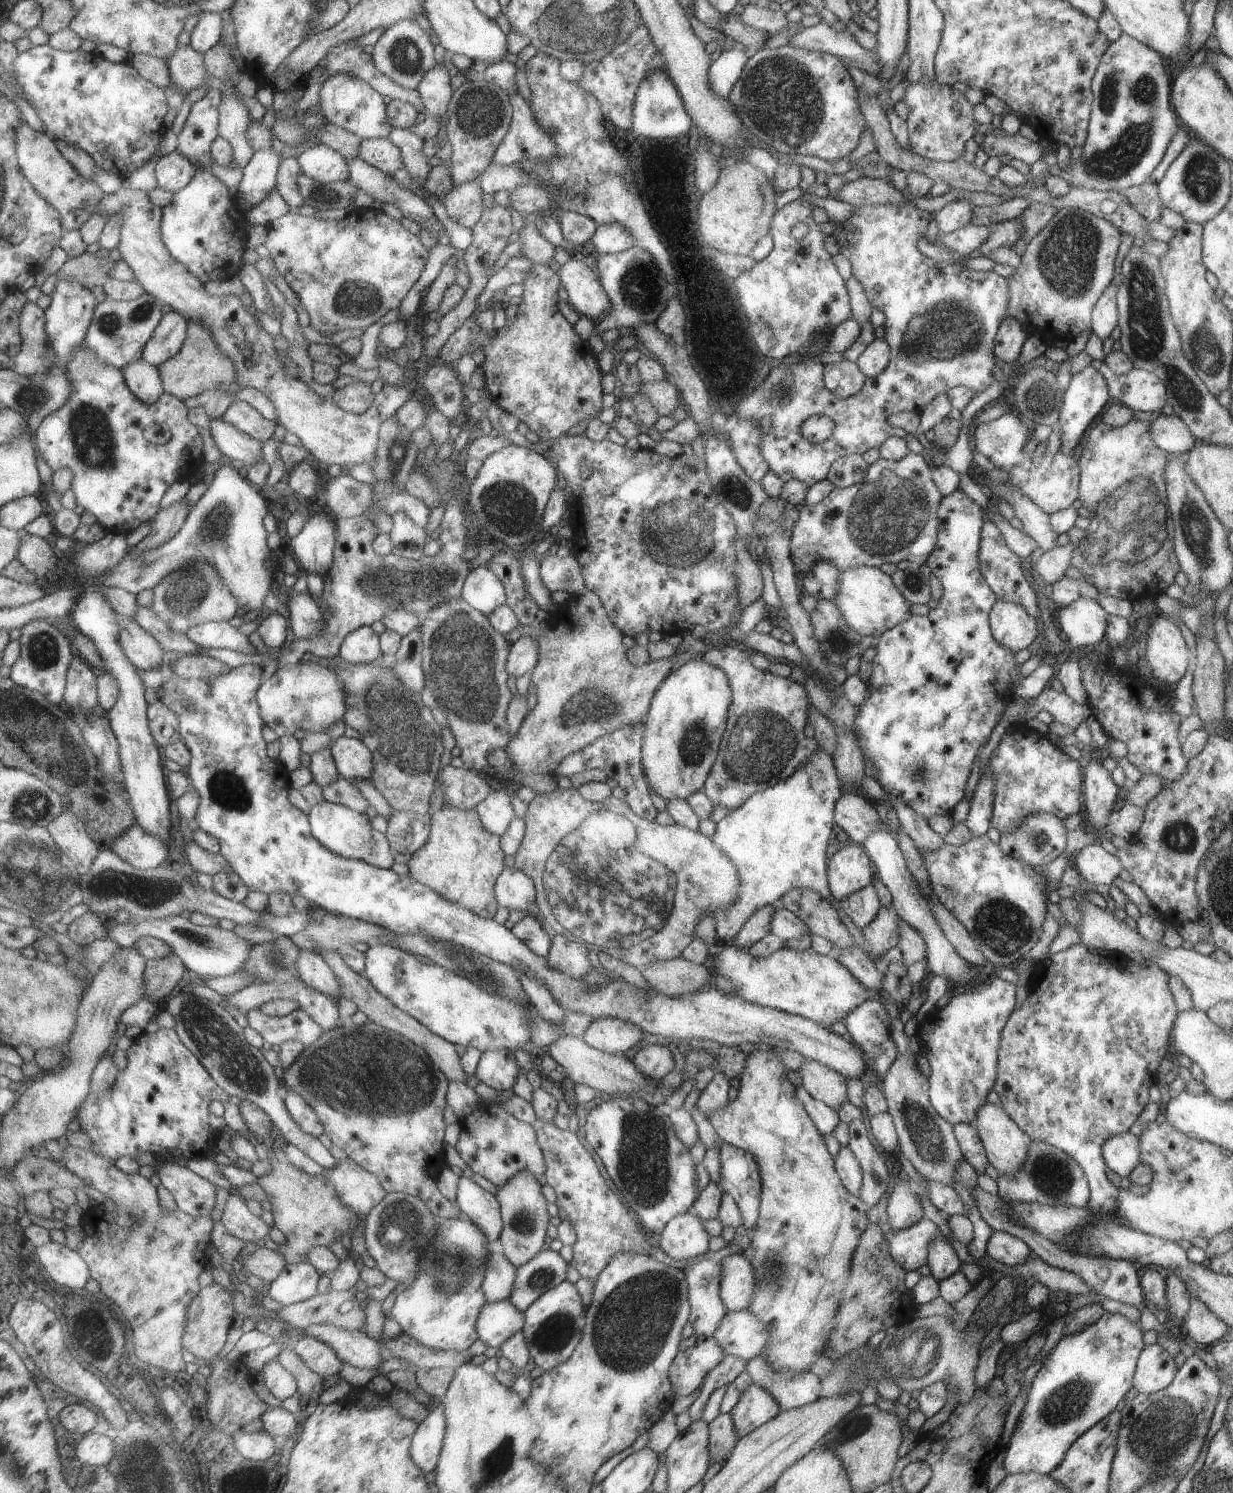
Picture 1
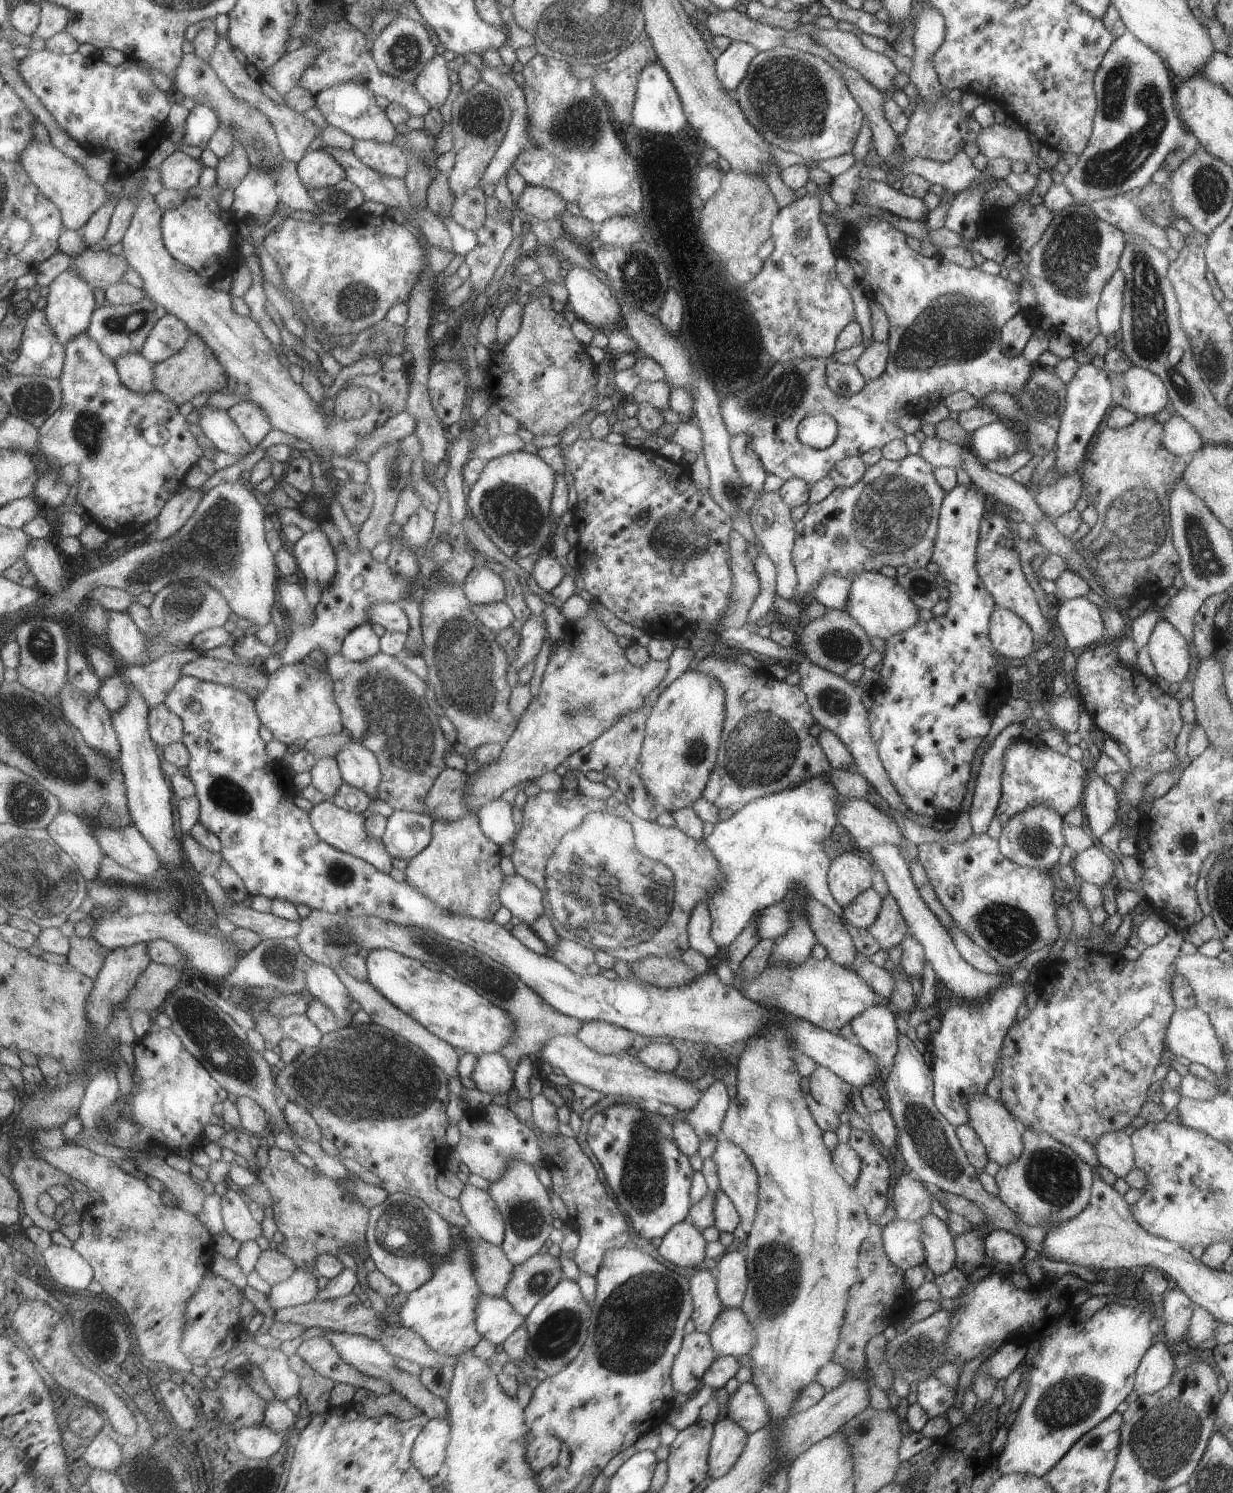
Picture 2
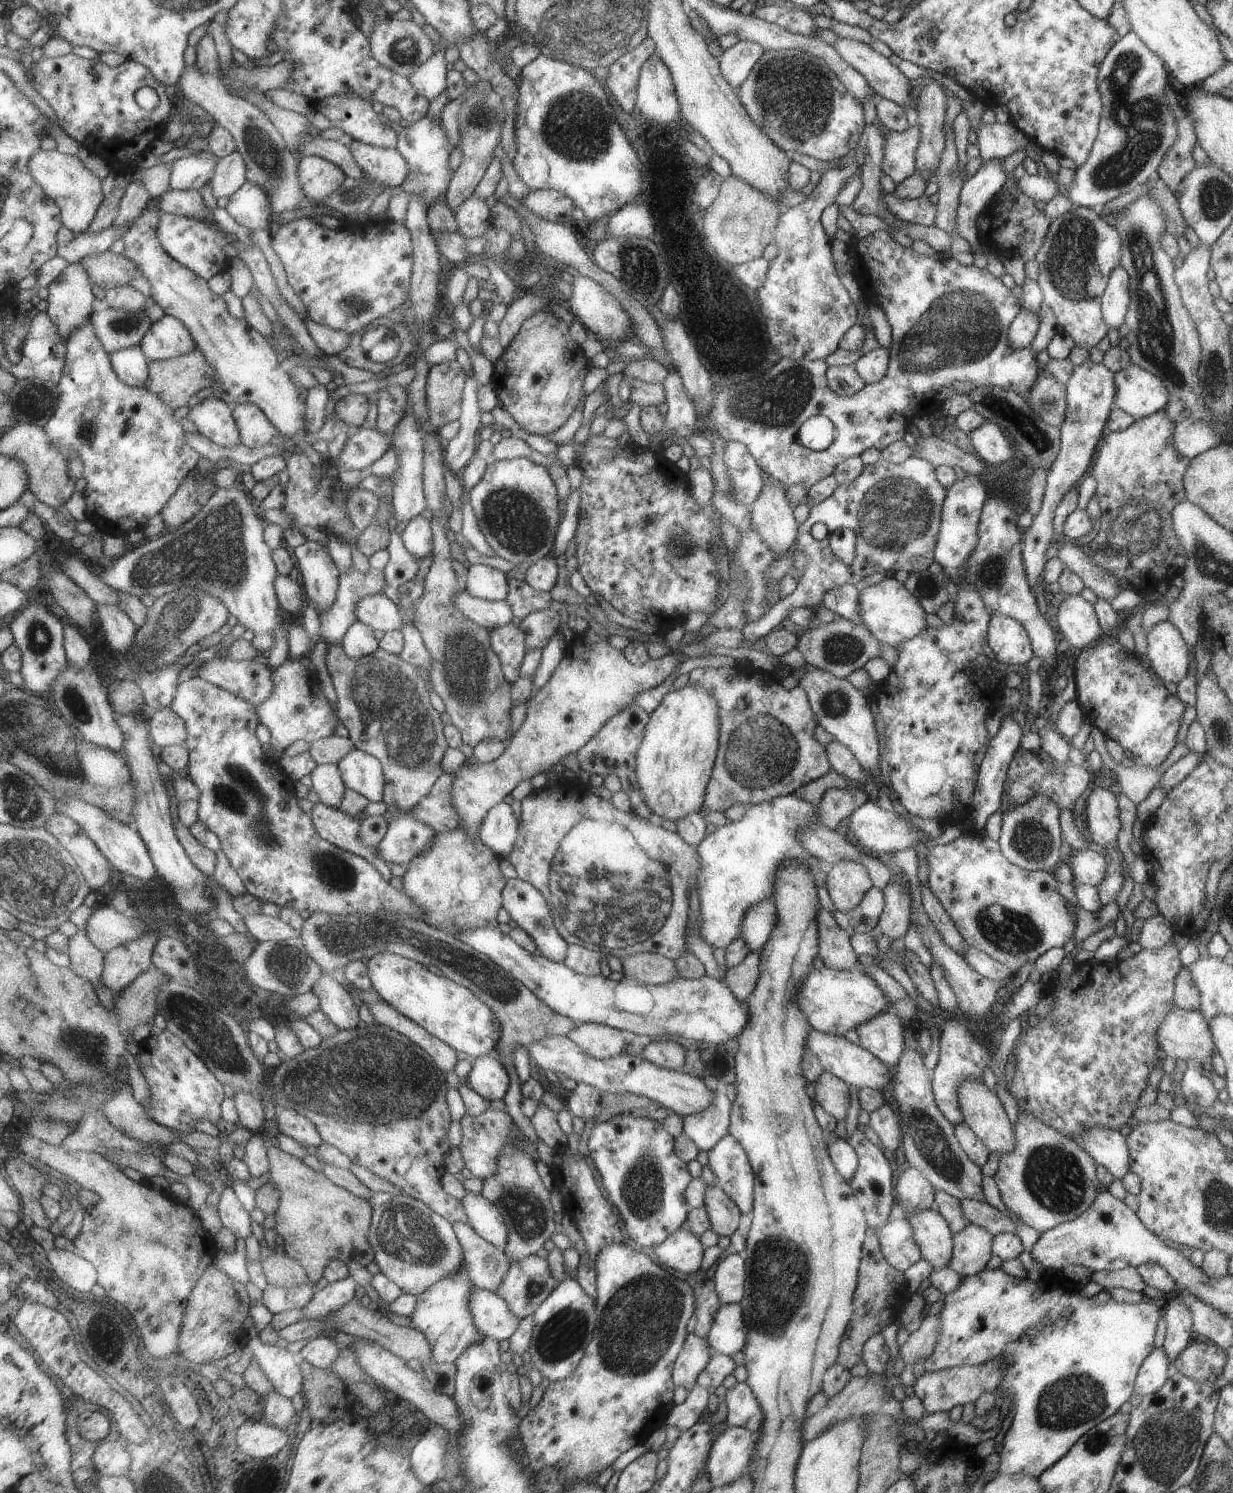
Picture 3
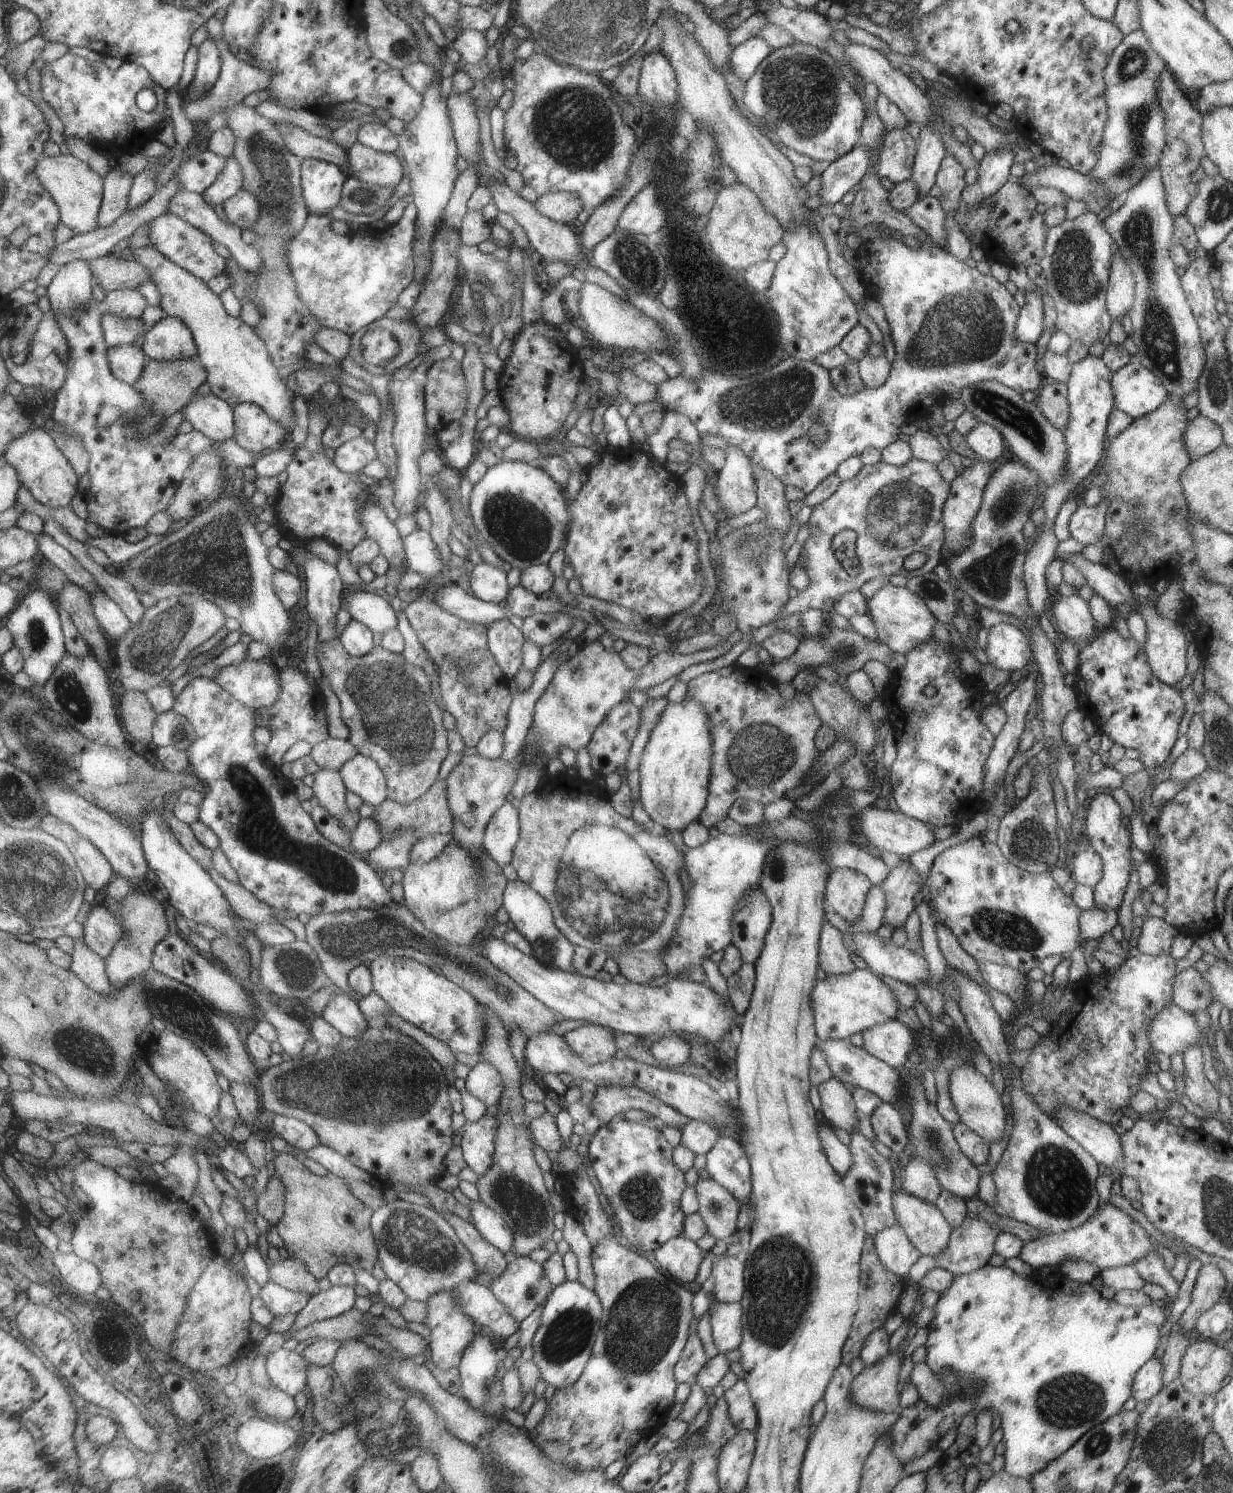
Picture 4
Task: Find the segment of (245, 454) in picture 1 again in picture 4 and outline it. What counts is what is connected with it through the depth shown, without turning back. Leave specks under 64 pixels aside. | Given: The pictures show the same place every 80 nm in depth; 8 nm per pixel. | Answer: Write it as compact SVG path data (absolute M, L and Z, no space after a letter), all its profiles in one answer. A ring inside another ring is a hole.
M214 393L197 394L184 409L185 419L217 445L235 438L237 424L234 408Z

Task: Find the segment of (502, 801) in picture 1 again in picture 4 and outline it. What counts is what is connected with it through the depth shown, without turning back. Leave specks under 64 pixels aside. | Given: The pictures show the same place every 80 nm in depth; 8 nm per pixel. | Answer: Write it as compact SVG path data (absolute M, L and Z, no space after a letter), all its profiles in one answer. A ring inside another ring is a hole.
M507 802L485 830L484 848L501 864L512 865L520 838L520 809Z

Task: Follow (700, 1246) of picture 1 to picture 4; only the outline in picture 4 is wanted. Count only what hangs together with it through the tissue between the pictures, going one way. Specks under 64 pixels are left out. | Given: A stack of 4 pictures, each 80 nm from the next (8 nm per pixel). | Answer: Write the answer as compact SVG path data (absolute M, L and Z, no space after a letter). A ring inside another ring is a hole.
M679 1234L661 1244L653 1252L653 1256L661 1271L677 1278L676 1281L679 1283L692 1287L703 1252L695 1242Z

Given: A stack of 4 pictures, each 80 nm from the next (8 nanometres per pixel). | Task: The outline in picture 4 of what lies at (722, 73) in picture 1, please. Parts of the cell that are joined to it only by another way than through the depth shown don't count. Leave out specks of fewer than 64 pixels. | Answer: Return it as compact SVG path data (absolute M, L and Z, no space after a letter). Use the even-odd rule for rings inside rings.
M755 35L731 50L727 68L735 74L737 80L747 81L753 74L753 70L761 65L761 62L769 56L772 50L763 38Z

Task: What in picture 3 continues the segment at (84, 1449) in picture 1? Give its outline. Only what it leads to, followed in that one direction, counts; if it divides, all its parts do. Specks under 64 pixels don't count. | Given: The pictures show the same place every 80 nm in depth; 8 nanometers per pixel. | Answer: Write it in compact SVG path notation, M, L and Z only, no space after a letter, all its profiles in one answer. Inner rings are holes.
M103 1442L94 1459L103 1476L122 1477L131 1472L131 1454L127 1452L127 1443Z

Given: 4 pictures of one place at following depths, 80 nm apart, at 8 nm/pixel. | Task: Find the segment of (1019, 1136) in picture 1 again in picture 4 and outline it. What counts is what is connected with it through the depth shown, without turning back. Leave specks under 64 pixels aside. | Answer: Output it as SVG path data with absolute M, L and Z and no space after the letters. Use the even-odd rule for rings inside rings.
M955 1066L949 1072L949 1098L959 1116L959 1121L985 1142L992 1144L1004 1140L1006 1115L1000 1095L993 1088L991 1080L987 1080L972 1066Z

